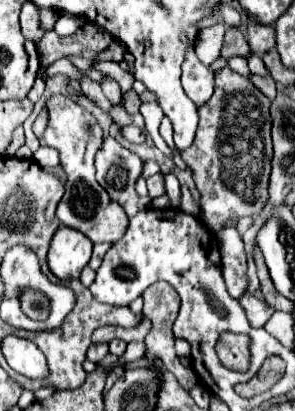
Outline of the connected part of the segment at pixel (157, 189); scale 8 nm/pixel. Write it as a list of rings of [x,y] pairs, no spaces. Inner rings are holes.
[[[157,172],[155,176],[151,176],[147,180],[147,188],[149,188],[149,198],[155,200],[159,196],[165,194],[165,180],[163,180],[163,172]]]

